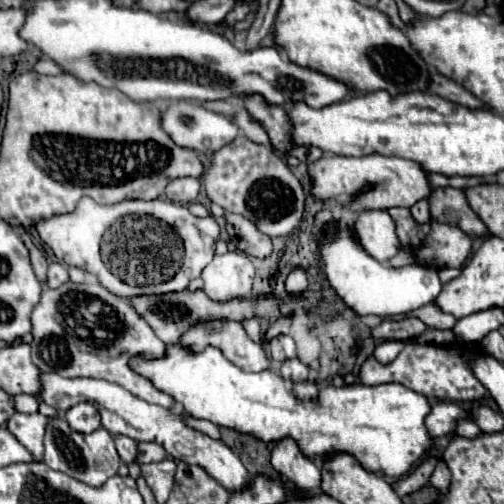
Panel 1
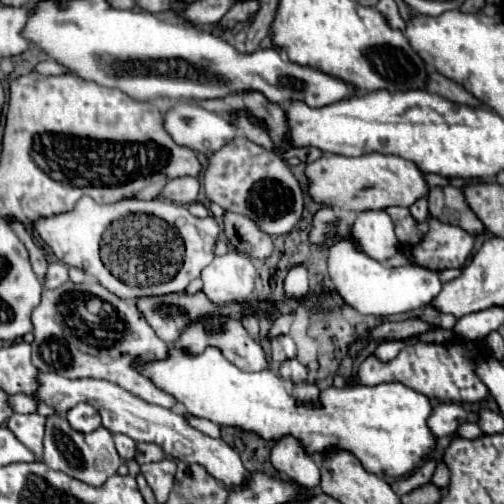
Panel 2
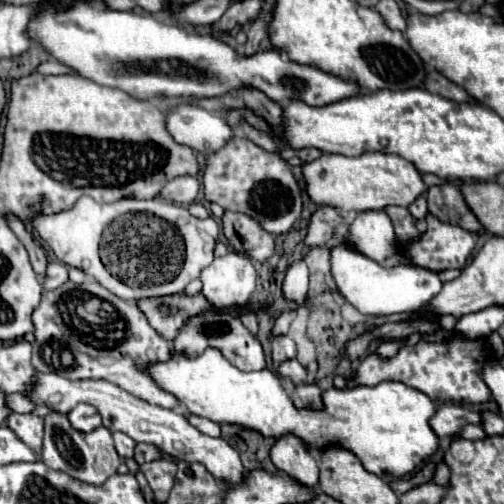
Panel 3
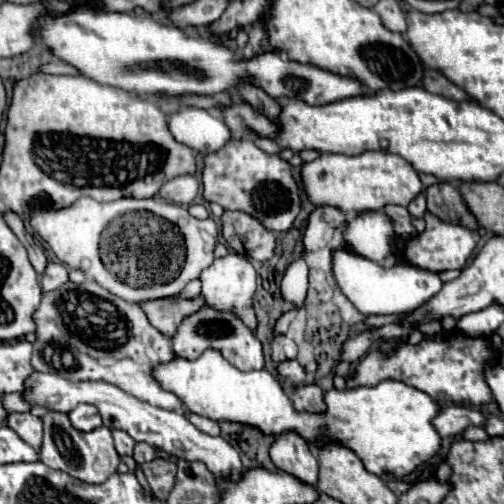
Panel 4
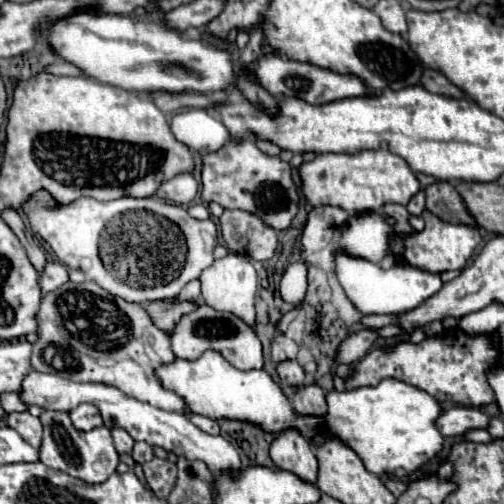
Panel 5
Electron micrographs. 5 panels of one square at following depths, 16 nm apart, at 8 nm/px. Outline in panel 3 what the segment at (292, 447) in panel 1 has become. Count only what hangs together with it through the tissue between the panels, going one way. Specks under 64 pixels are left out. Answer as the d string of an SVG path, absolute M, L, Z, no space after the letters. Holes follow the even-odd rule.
M292 434L278 438L270 450L270 458L276 470L284 472L286 476L292 476L296 482L308 488L318 486L320 468L318 468L316 456L302 444L300 438Z

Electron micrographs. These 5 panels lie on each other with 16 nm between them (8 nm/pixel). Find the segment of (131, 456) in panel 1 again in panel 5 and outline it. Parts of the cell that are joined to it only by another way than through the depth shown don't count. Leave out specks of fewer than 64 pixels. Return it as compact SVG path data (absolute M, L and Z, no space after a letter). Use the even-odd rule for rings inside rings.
M112 428L112 438L114 438L114 448L118 450L118 454L132 454L134 440L126 430Z

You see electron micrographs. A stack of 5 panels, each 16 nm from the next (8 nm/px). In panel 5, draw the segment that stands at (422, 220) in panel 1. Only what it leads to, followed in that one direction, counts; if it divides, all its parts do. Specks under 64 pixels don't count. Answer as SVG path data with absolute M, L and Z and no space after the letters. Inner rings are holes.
M420 190L410 202L408 202L408 212L412 214L412 216L422 216L422 212L426 210L426 200L424 200L424 192Z

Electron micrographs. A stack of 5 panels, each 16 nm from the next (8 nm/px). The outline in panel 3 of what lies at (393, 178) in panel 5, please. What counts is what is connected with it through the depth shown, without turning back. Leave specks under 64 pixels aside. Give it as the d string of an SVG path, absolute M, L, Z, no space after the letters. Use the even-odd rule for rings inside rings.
M368 152L354 158L340 154L322 154L318 160L304 166L304 178L312 202L352 212L382 210L386 206L410 206L416 198L428 192L422 174L412 162L382 152Z

